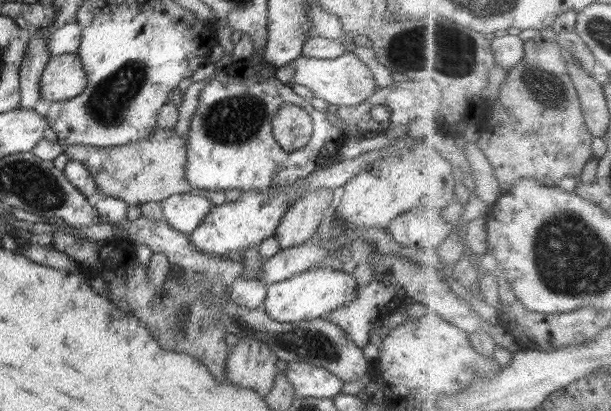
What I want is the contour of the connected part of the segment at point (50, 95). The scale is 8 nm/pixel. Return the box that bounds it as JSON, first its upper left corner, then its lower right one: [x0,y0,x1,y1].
[41,53,87,102]

